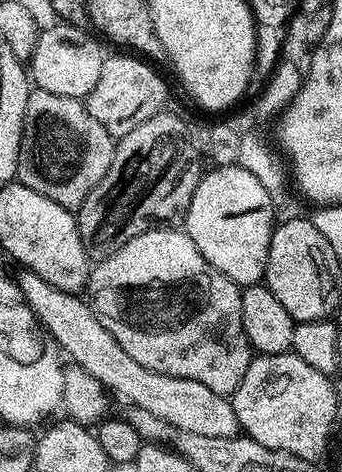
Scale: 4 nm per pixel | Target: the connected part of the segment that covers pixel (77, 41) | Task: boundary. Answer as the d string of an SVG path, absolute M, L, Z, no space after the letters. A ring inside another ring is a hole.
M63 22L53 25L53 28L45 27L41 31L34 46L34 54L30 61L31 83L42 90L50 90L50 94L62 94L62 98L84 100L90 94L90 90L94 90L98 77L102 75L105 45L91 31Z

